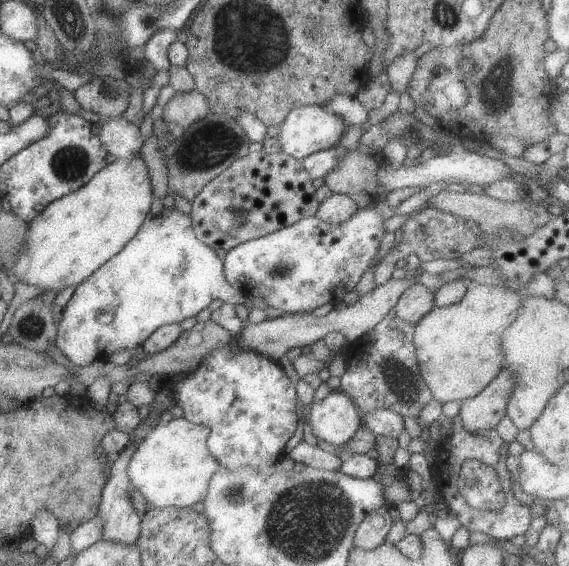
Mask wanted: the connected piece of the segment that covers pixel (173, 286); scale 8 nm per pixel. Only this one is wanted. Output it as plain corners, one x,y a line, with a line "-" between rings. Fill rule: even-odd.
174,206
172,208
164,208
161,210
161,215
152,215
150,212
145,216
139,230
135,233
135,236
123,245
123,248
106,260
95,272
91,273
91,276
88,276
83,282
80,282
75,286
75,289
70,296
69,300
62,308
62,316
58,324
56,324
56,339
54,346
60,351
63,351
66,355
66,358
72,365
75,366
85,366
91,361
97,358
101,353
110,354
112,352
119,352
119,350
131,350
135,347
141,347
143,341
156,329
163,325
169,324
179,324
183,322
185,318
194,316
202,308
207,307
211,300
219,298
223,303
228,303
231,305
235,304
247,304
245,294
235,290
228,282
225,280
223,272
223,261
217,257
215,250
211,247
208,247
203,242
197,240
192,228
192,222
189,214
183,214
178,211

